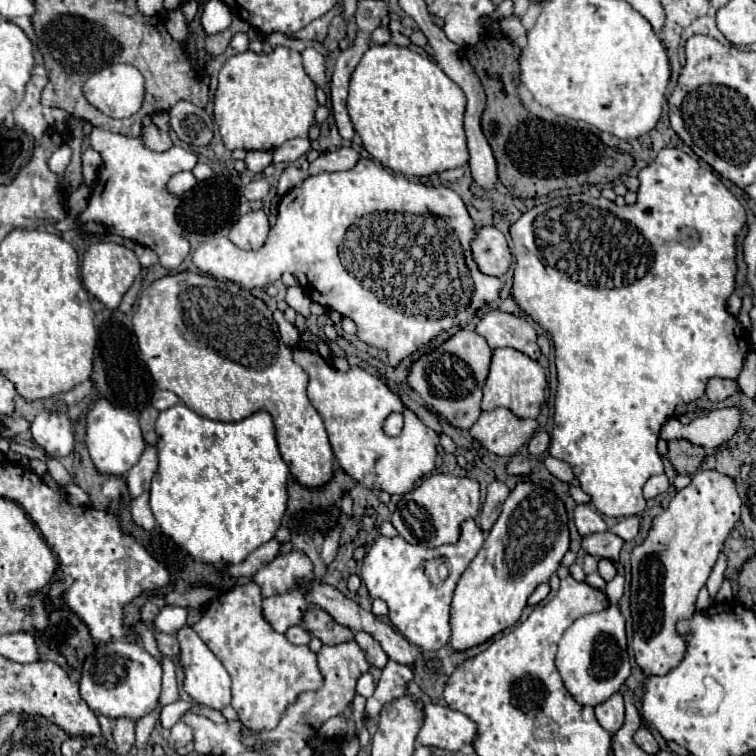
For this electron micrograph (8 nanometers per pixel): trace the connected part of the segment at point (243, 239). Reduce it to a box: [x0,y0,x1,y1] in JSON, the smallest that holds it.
[229,210,269,250]

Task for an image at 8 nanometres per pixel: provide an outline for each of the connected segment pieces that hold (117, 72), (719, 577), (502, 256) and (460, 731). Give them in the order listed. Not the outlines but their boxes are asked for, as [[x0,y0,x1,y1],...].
[[85,64,145,116],[706,551,727,604],[471,226,513,276],[417,704,475,752]]

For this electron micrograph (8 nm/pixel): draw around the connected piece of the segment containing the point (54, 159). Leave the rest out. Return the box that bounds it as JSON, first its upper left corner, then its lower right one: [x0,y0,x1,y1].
[49,146,71,170]

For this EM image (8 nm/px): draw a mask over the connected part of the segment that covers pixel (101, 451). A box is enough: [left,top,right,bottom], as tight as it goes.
[85,400,145,476]

